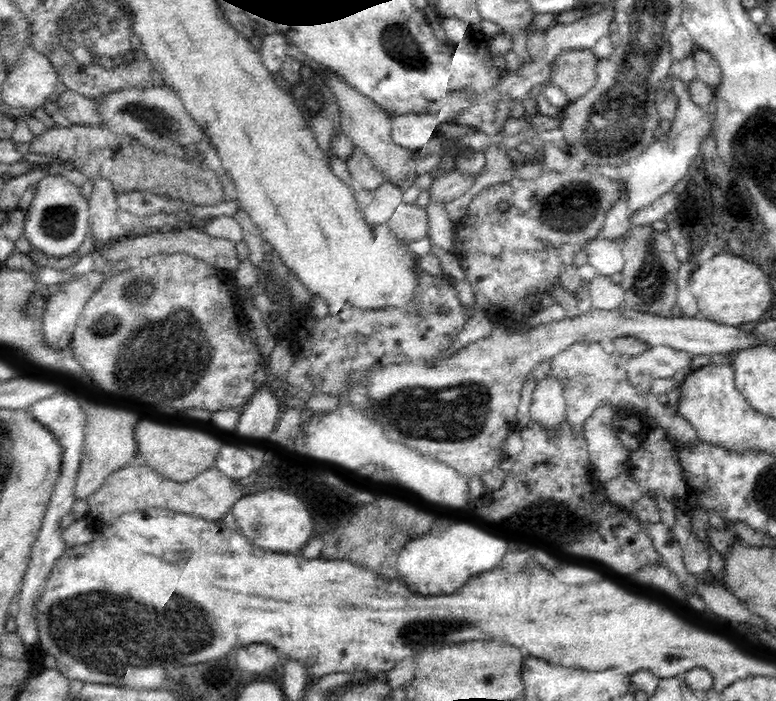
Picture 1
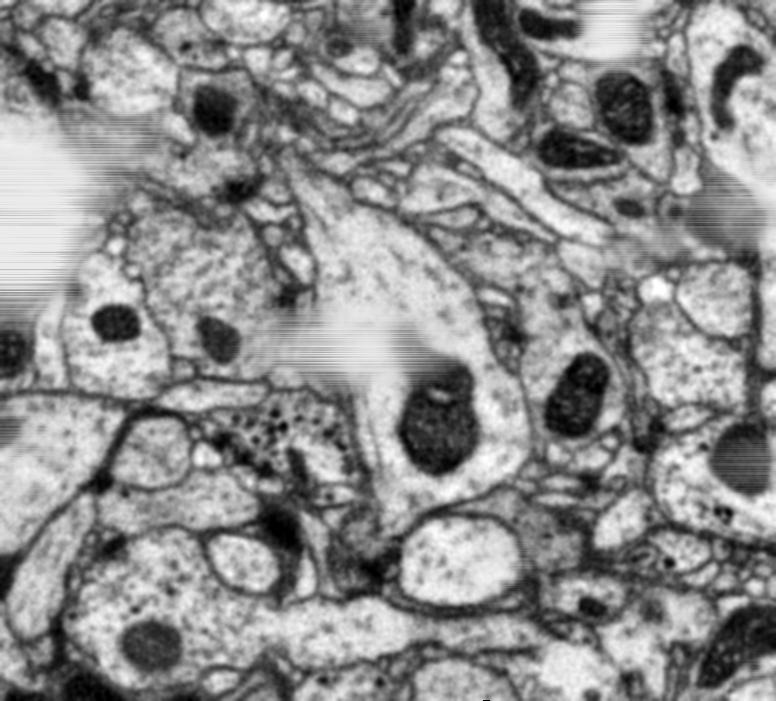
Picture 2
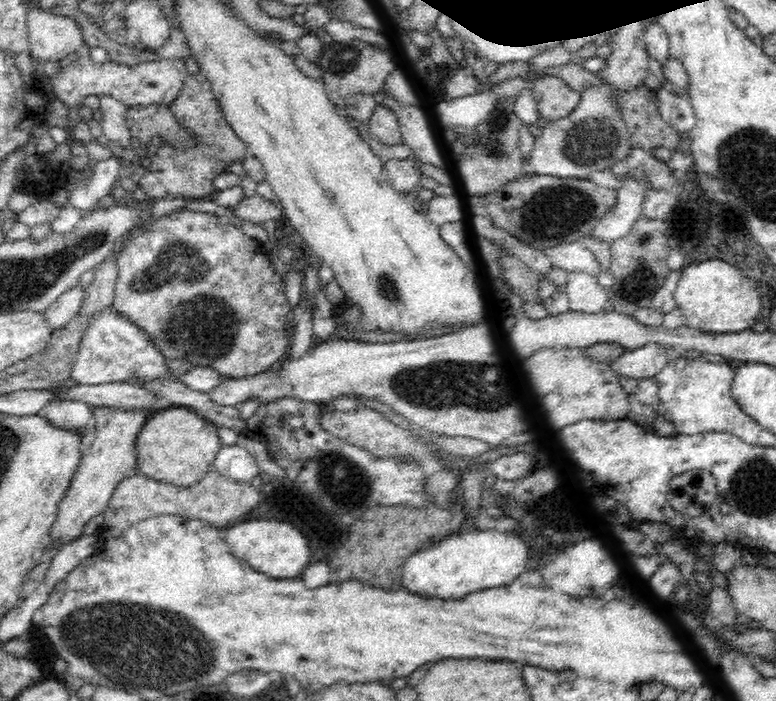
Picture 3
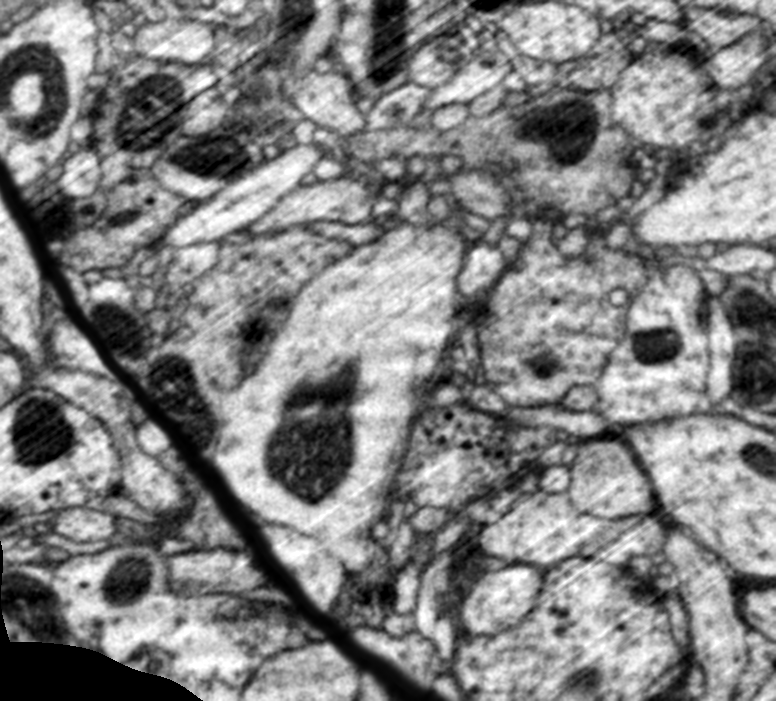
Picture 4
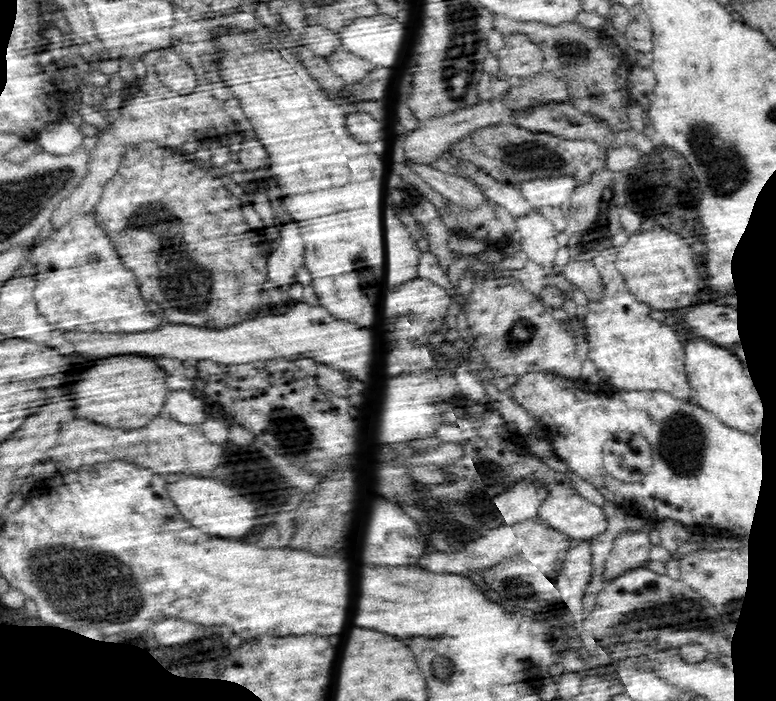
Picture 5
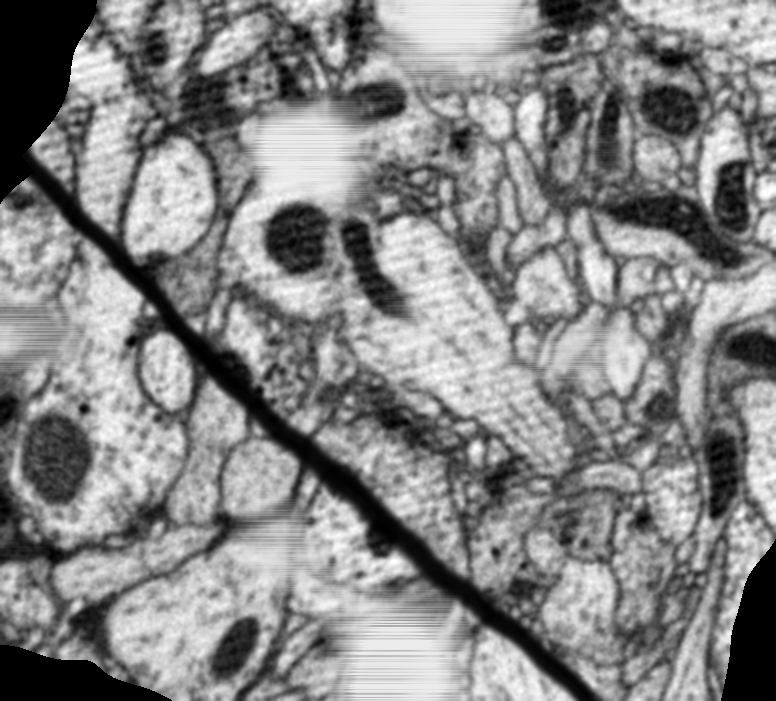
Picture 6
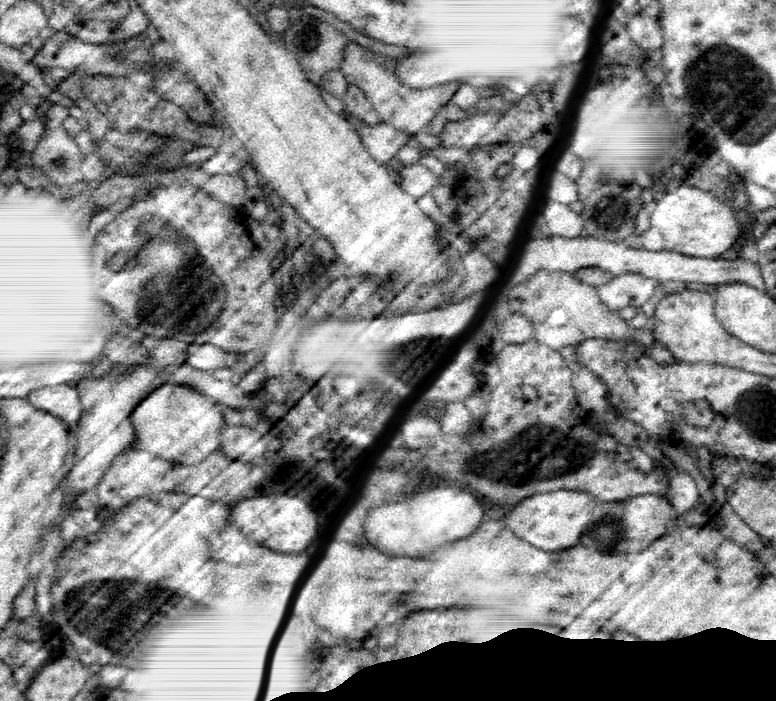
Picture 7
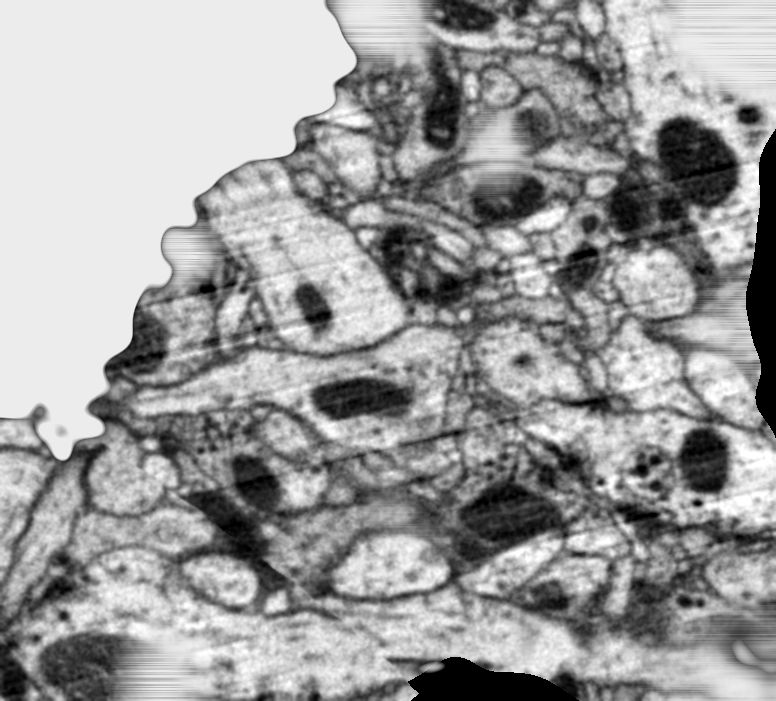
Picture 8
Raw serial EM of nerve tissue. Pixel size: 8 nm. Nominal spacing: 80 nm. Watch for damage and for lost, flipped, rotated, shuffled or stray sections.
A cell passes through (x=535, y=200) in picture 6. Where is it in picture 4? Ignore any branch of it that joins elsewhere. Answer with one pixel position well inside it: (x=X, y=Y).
(x=341, y=199)

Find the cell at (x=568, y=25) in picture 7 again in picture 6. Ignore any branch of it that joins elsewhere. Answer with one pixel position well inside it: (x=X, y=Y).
(x=656, y=158)

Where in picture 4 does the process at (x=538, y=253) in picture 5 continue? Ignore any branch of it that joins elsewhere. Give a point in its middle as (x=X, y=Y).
(x=188, y=264)

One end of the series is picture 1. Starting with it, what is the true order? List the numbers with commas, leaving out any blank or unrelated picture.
1, 7, 3, 8, 5, 6, 2, 4

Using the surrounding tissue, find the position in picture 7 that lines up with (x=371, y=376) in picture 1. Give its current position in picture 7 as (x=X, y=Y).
(x=383, y=332)

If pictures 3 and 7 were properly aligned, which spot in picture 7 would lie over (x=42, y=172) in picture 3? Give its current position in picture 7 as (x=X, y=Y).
(x=17, y=150)

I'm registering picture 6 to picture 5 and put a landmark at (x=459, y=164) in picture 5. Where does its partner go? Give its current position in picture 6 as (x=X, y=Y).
(x=532, y=201)

